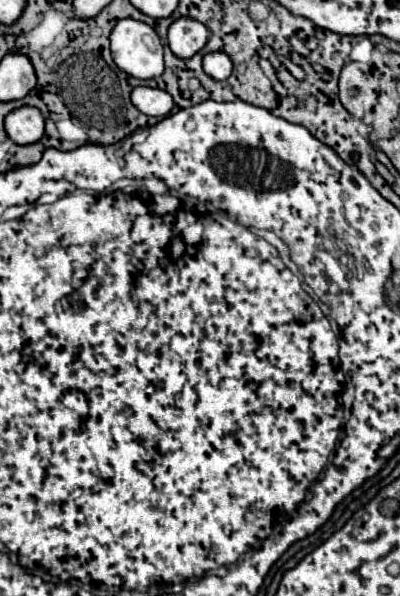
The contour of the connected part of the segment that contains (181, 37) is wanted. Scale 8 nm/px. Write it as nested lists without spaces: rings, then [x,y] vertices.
[[[189,17],[177,19],[169,27],[169,47],[179,59],[191,59],[195,53],[199,53],[209,39],[209,29]]]

